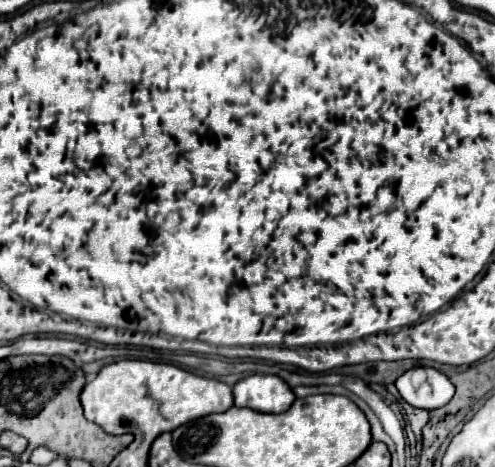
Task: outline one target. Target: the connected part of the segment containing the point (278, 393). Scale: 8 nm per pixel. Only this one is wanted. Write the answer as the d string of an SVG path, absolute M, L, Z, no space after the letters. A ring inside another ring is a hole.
M272 374L246 376L234 386L234 404L254 408L258 412L286 412L296 396L292 388Z

